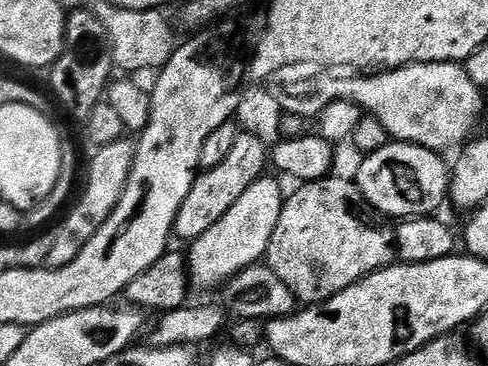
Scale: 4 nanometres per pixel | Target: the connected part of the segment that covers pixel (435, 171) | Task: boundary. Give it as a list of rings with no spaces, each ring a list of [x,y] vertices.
[[[388,142],[381,150],[362,157],[357,183],[361,194],[388,218],[431,216],[449,196],[449,164],[438,152],[416,144]]]

